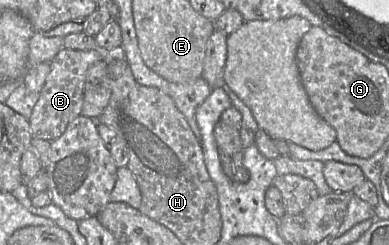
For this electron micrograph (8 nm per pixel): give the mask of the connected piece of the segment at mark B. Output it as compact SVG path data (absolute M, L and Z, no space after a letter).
M63 48L50 61L50 72L46 77L45 84L40 91L40 96L36 102L32 114L28 119L33 138L53 141L59 138L66 130L68 124L81 114L84 84L86 72L95 62L101 60L100 48L93 50L73 50Z

